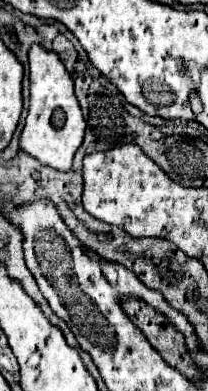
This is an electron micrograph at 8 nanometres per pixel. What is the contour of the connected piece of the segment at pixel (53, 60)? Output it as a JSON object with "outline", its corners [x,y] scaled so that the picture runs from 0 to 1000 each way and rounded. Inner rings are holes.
{"outline":[[[159,115],[139,130],[139,294],[120,325],[91,350],[91,376],[168,402],[188,417],[255,427],[274,437],[332,437],[361,386],[380,381],[409,340],[409,304],[370,248],[351,238],[351,207],[322,176],[303,171],[274,136],[207,125],[197,115]],[[264,284],[264,309],[255,309]]]}

